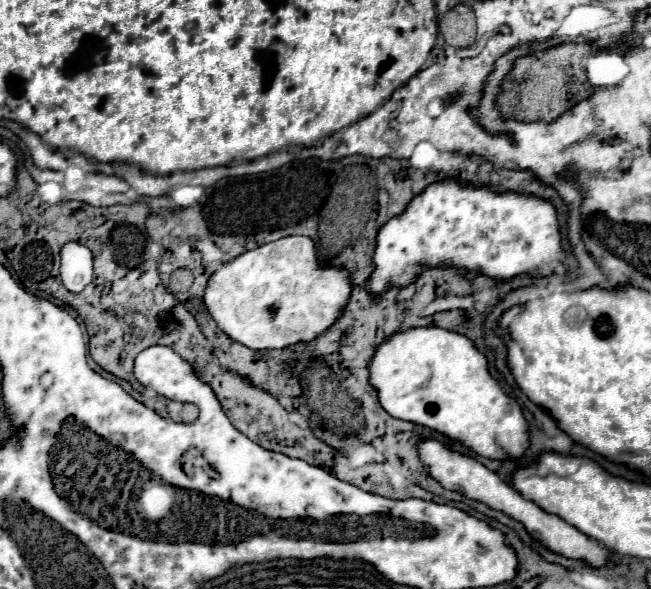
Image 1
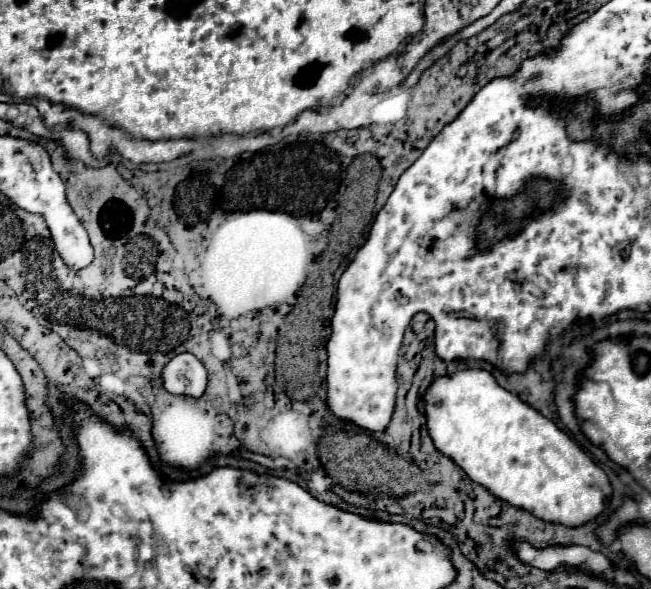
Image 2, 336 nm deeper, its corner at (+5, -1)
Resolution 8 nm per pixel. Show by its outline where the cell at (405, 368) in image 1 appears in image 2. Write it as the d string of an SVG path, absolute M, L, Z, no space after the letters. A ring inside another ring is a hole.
M473 367L455 375L437 377L425 389L423 403L427 431L435 449L457 463L475 483L487 487L495 497L519 505L521 509L531 509L531 513L543 517L543 521L559 521L561 525L571 527L583 525L603 511L605 499L611 495L605 471L599 469L561 429L557 429L551 419L543 417L529 403L503 389L489 371Z

